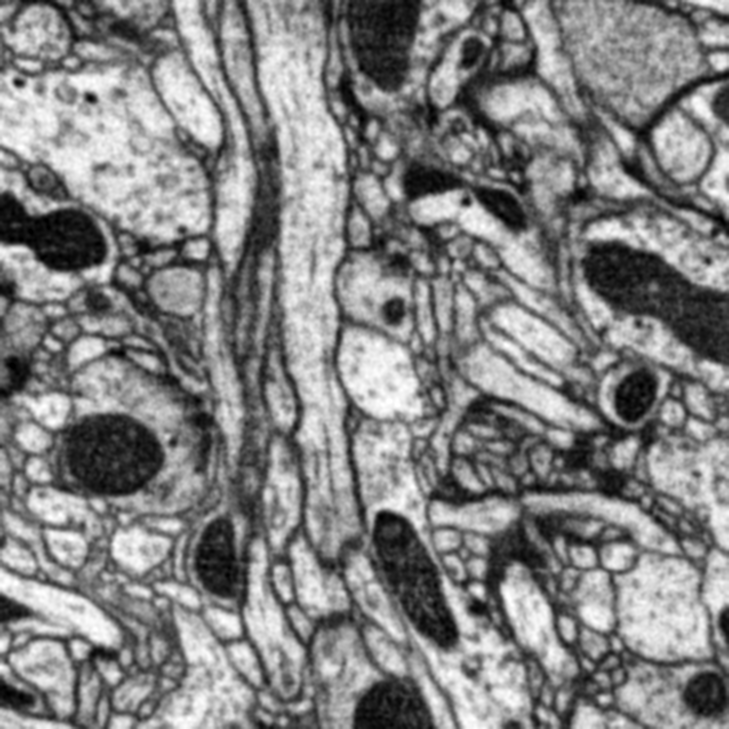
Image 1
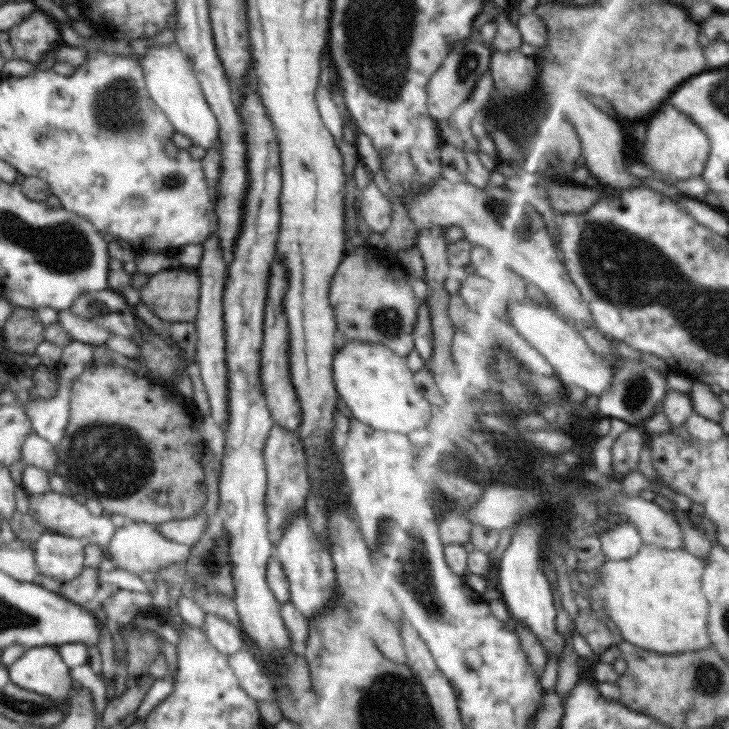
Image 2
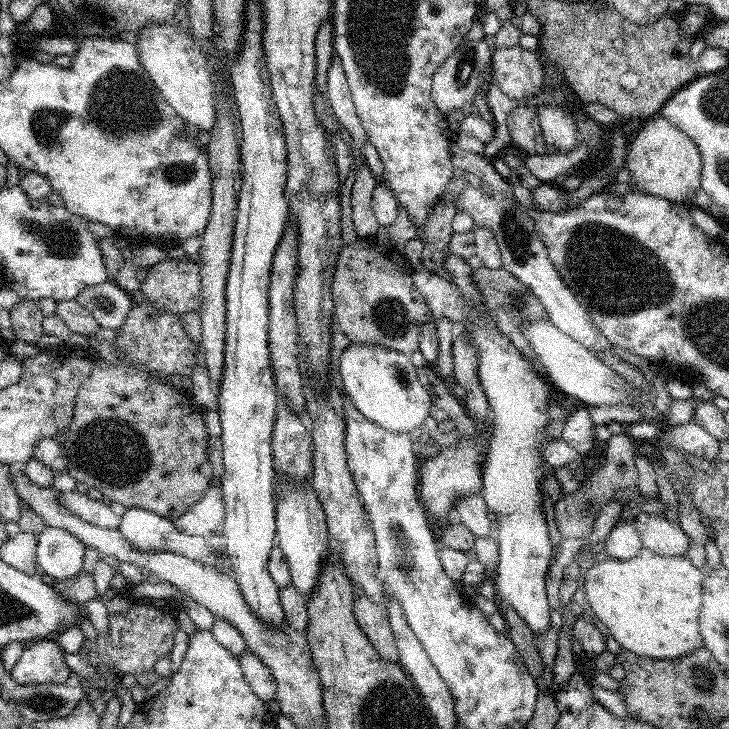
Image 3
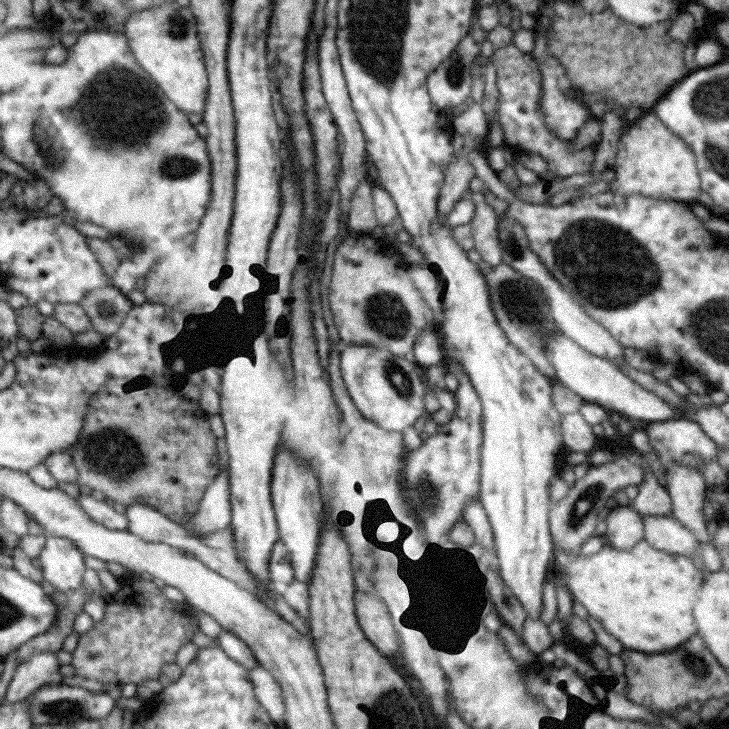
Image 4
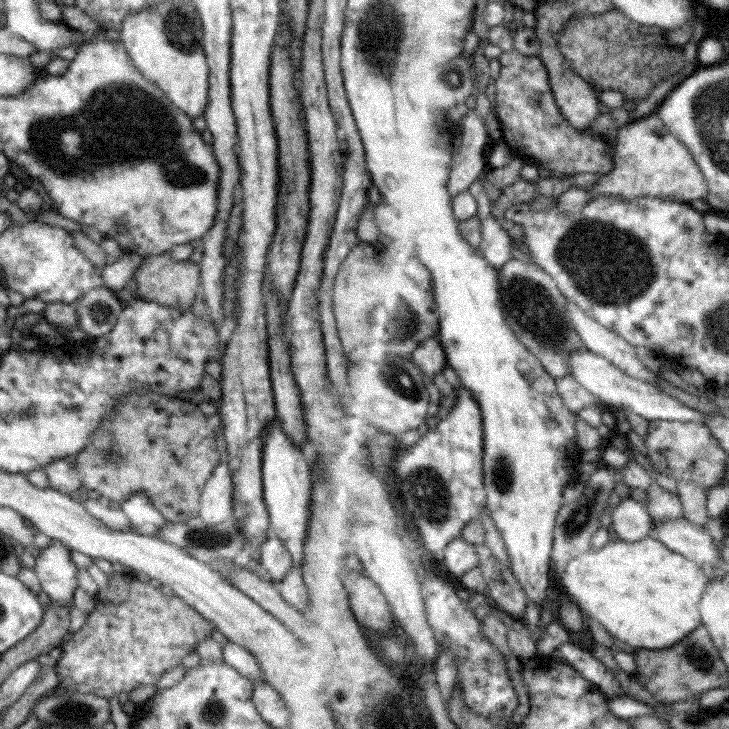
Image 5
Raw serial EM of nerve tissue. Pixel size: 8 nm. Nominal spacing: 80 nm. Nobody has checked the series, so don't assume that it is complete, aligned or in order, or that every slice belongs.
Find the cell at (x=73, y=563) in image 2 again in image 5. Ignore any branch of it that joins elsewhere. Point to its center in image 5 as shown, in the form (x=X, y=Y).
(x=58, y=574)

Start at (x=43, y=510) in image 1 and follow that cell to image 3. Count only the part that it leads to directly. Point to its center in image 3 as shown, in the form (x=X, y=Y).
(x=94, y=512)

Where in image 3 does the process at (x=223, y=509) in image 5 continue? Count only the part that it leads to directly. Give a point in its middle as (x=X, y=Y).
(x=208, y=515)

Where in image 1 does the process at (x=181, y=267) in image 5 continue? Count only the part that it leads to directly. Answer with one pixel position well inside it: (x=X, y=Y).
(x=179, y=290)

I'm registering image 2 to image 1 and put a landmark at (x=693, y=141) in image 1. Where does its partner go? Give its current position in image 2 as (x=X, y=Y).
(x=696, y=134)

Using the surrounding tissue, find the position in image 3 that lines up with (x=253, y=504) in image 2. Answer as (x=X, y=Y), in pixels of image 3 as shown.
(x=256, y=497)

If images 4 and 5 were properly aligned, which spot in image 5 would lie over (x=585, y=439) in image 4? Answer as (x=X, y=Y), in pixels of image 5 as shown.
(x=589, y=437)

